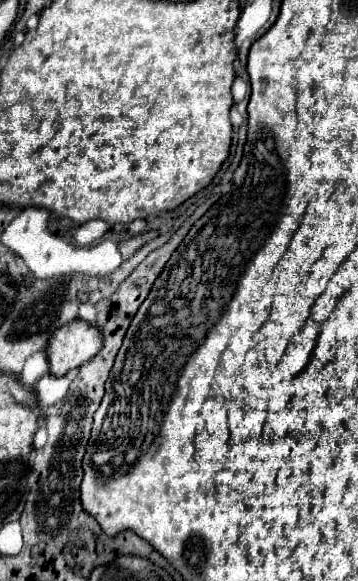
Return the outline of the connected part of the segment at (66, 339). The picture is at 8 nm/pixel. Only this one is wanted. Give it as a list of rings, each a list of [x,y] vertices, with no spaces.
[[[72,320],[56,330],[48,342],[50,374],[64,376],[68,370],[92,360],[102,348],[102,332],[84,320]]]

